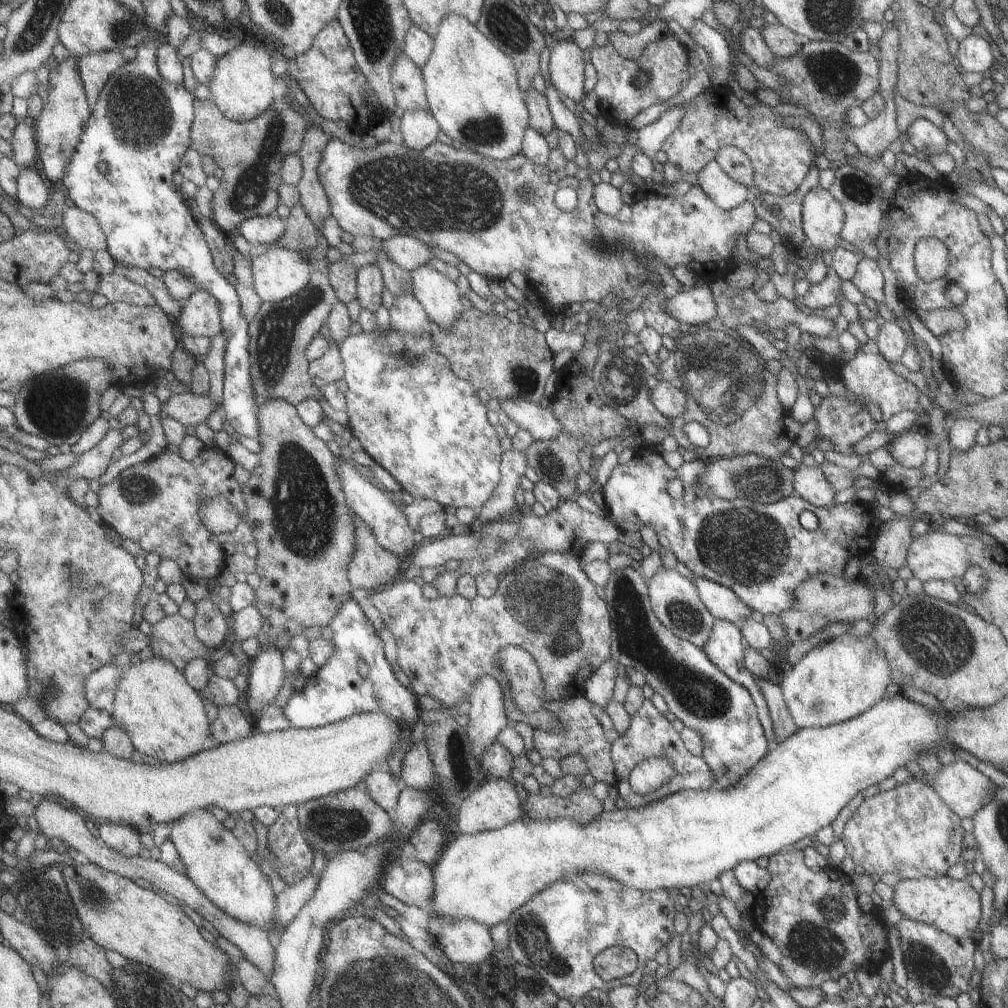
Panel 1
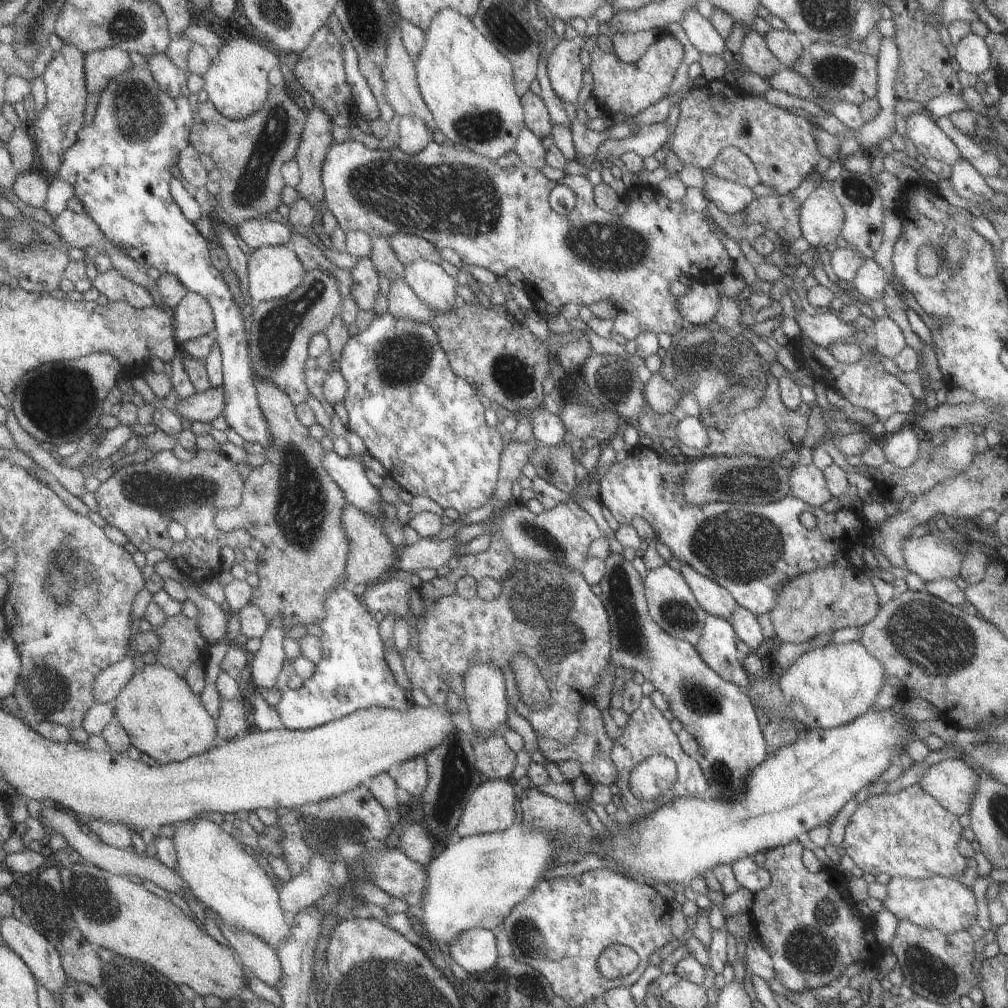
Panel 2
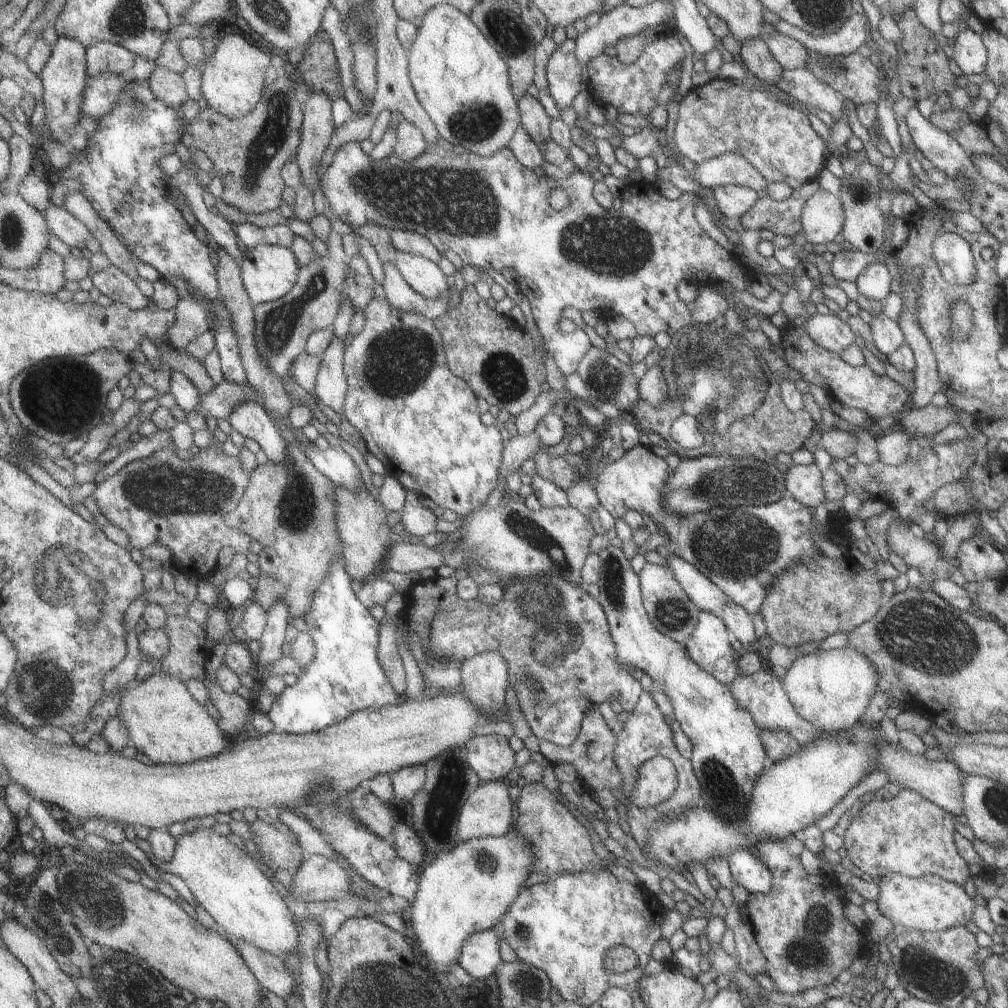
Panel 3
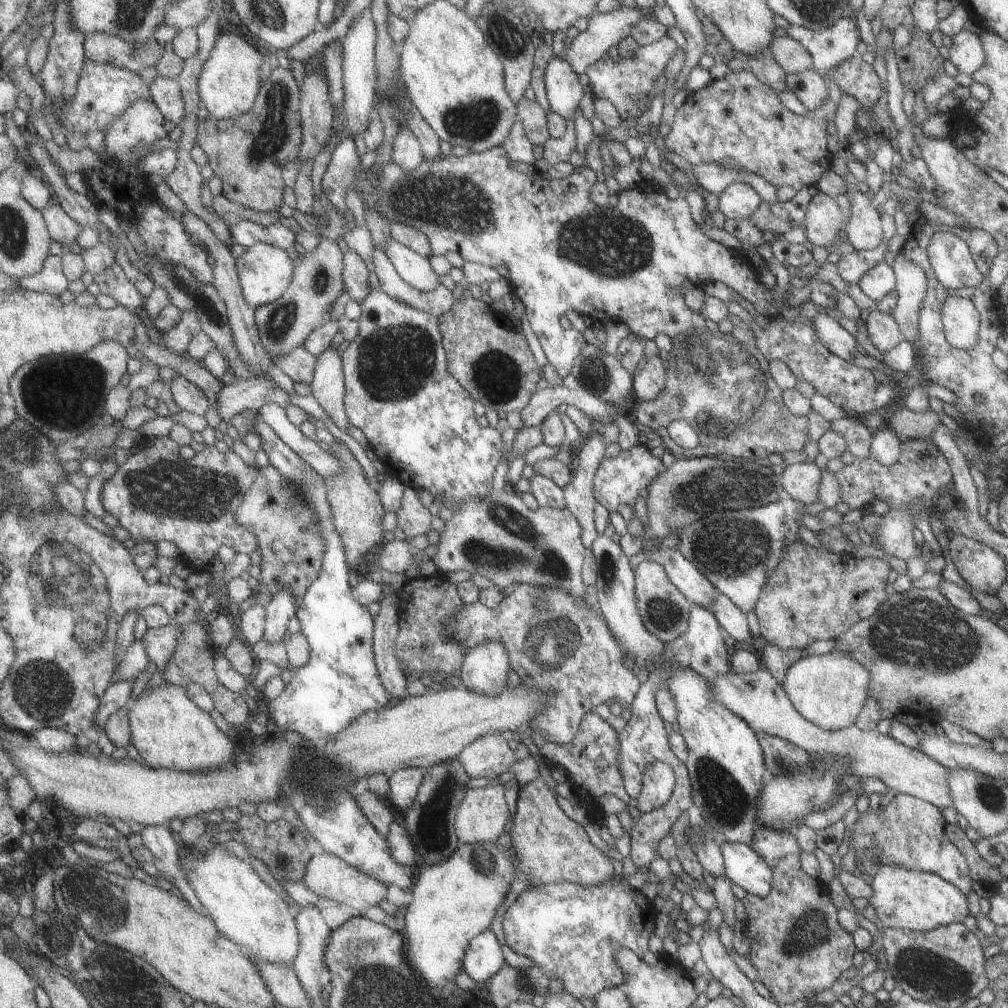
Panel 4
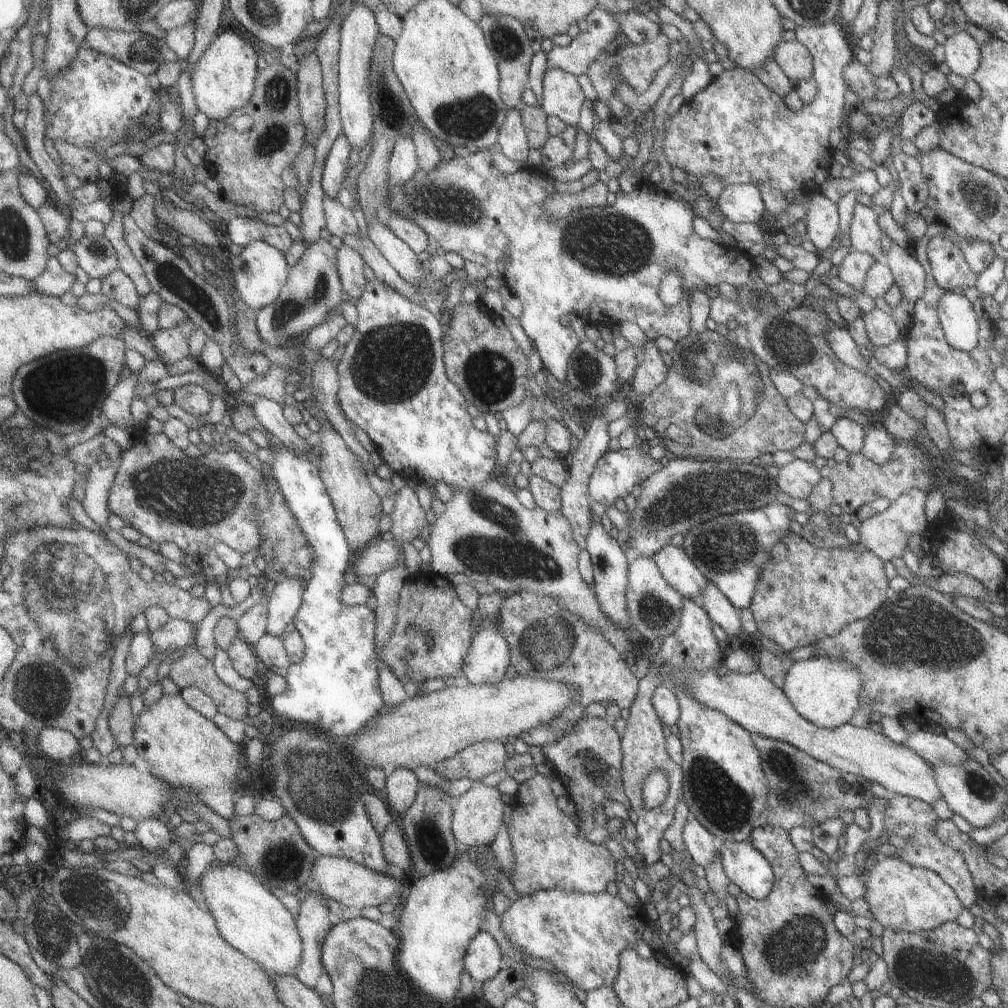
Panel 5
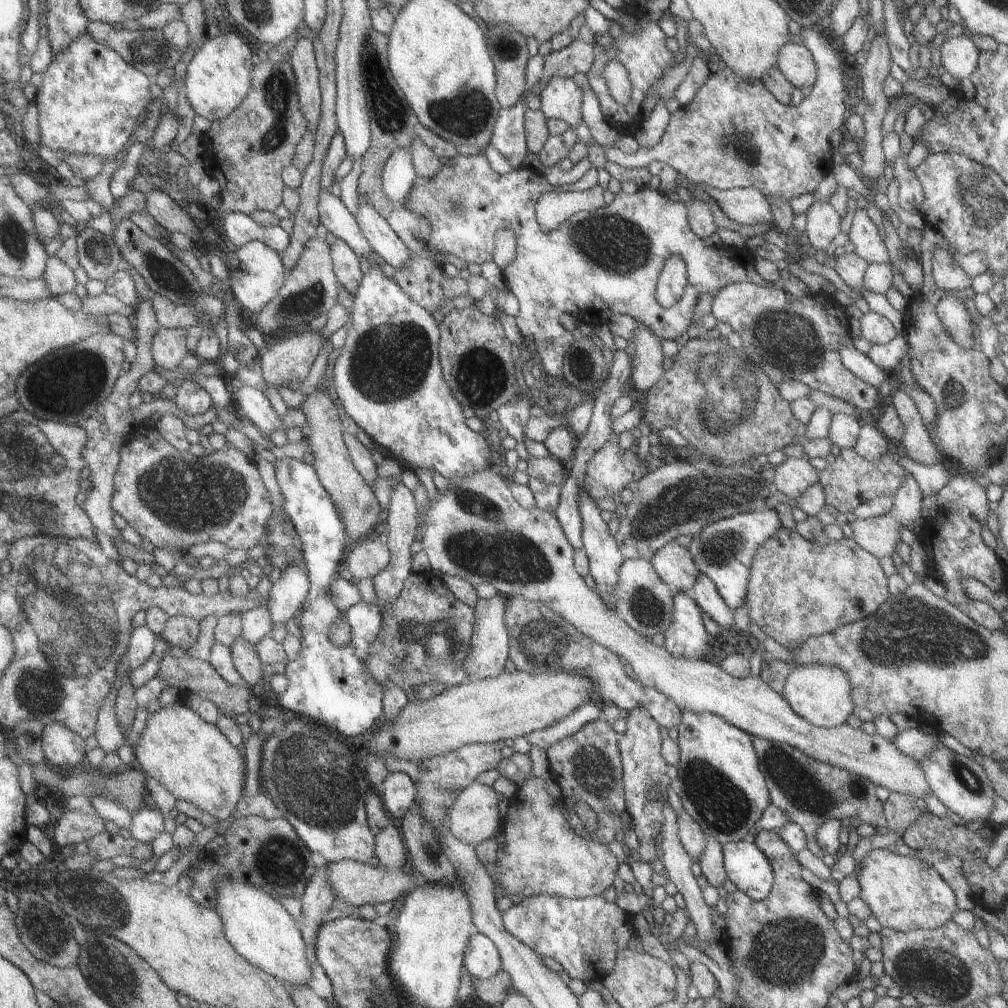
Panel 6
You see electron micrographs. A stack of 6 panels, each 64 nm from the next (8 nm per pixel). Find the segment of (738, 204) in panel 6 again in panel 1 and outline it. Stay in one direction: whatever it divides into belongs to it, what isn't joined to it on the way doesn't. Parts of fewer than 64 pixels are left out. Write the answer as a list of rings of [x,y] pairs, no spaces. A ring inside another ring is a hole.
[[[714,160],[696,172],[696,183],[698,187],[719,208],[727,210],[741,204],[750,193],[746,186],[731,180]]]

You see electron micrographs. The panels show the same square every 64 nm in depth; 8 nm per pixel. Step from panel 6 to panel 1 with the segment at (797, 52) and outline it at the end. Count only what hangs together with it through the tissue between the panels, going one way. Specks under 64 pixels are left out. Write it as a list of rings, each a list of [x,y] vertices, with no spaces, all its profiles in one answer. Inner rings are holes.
[[[778,21],[765,23],[759,30],[767,48],[771,50],[775,57],[791,57],[807,41],[804,36],[787,30],[787,27],[784,27]]]

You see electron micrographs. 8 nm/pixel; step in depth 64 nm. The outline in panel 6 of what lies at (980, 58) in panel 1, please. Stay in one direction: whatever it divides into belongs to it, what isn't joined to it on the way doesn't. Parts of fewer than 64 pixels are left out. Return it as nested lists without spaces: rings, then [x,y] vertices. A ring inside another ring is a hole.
[[[968,34],[945,38],[937,51],[940,52],[940,65],[945,73],[959,80],[968,78],[975,70],[980,52]]]

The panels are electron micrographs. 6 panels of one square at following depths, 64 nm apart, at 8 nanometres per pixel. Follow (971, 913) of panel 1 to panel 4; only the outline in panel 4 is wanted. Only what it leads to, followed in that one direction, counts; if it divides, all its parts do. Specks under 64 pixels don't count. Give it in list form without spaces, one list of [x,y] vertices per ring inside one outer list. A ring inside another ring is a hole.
[[[879,865],[876,873],[866,880],[872,890],[871,896],[867,899],[868,905],[875,910],[883,929],[897,927],[927,932],[949,923],[961,923],[963,918],[969,915],[966,896],[936,874]]]

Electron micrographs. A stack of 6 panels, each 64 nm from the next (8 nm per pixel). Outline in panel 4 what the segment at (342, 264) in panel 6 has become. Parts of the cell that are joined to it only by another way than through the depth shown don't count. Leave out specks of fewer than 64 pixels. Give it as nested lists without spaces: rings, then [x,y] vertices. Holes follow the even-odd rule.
[[[347,250],[344,256],[344,283],[351,300],[359,305],[372,293],[369,286],[369,266],[367,262],[353,250]]]

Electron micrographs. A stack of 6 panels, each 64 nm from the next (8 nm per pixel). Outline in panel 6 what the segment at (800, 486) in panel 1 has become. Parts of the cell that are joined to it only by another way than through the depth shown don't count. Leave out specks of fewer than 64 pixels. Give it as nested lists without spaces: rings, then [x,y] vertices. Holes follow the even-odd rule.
[[[785,458],[781,464],[773,467],[774,490],[795,499],[818,480],[818,471],[808,461],[801,458]]]

